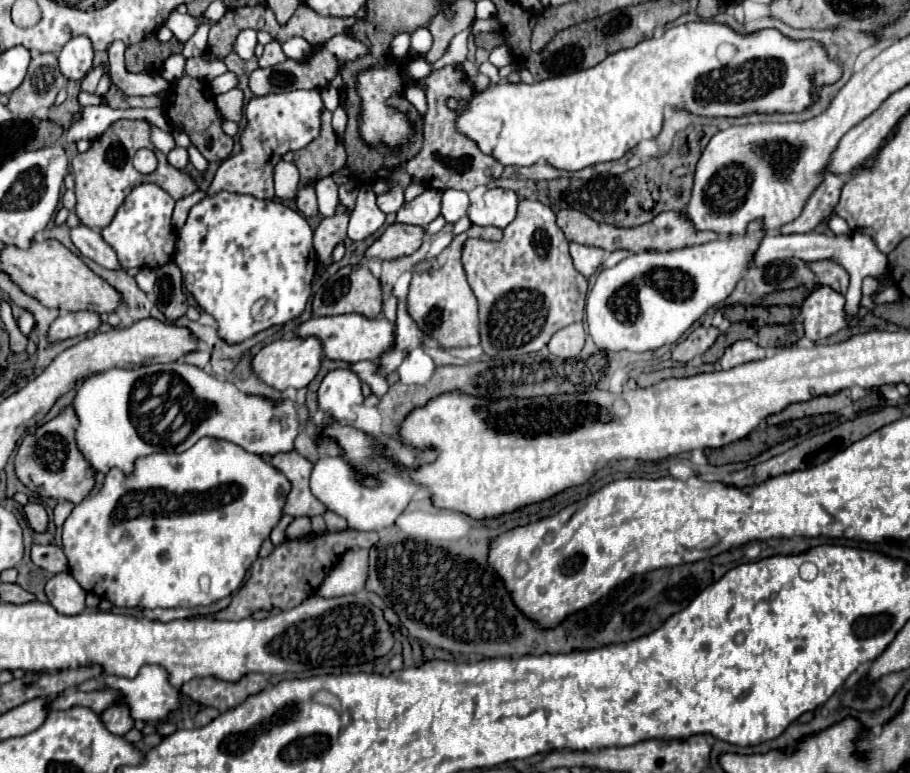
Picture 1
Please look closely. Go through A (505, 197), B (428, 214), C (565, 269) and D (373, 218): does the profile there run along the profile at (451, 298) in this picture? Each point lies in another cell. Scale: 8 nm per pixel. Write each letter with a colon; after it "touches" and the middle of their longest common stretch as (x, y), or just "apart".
A: touches (488, 225)
B: apart
C: touches (467, 279)
D: apart

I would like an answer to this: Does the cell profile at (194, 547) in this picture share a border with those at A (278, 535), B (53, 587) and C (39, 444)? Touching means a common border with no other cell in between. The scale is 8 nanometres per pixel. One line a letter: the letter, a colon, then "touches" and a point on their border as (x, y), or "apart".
A: touches (276, 526)
B: touches (77, 581)
C: touches (85, 497)

